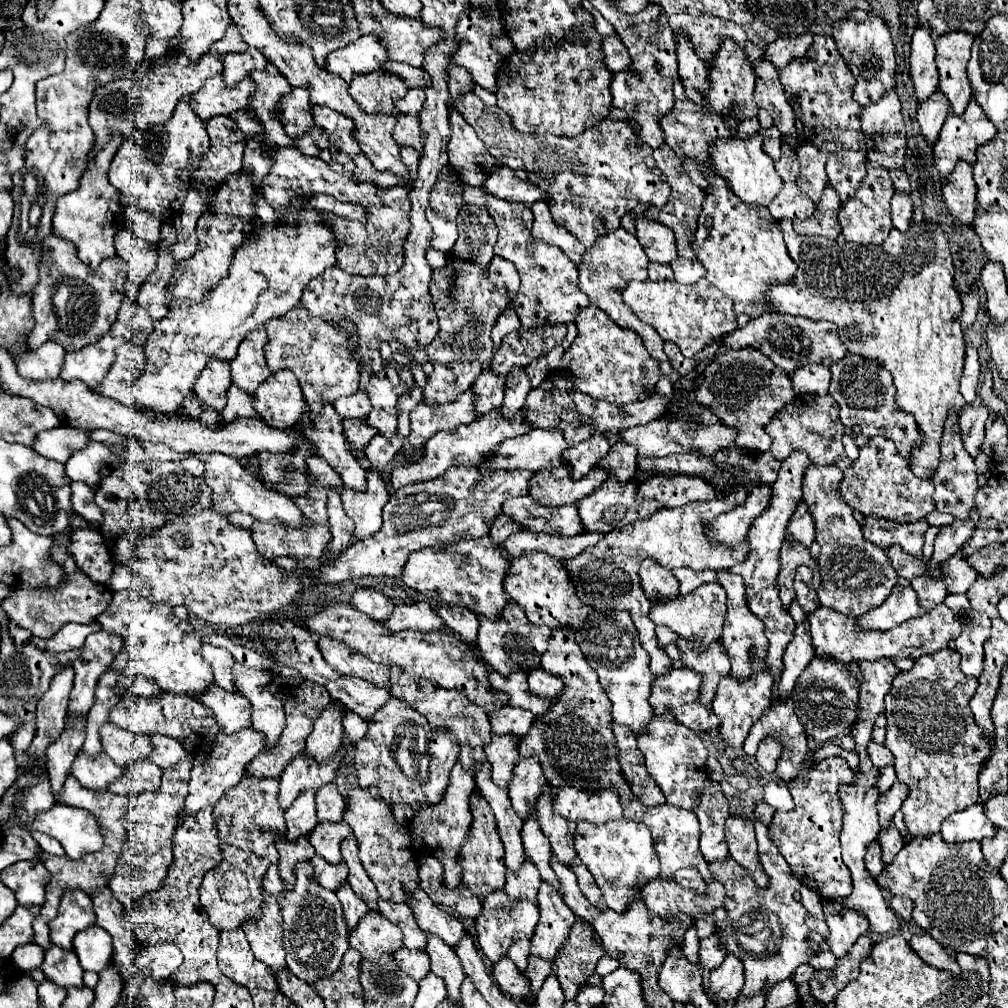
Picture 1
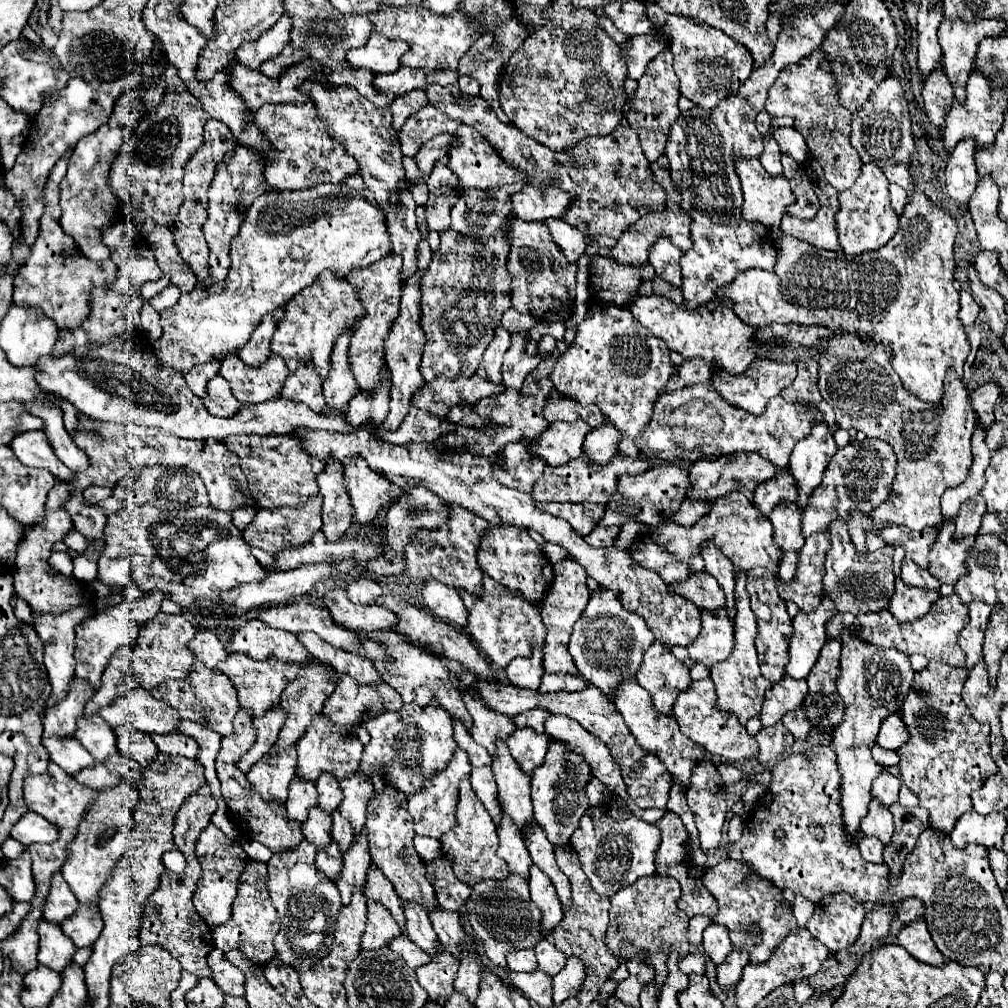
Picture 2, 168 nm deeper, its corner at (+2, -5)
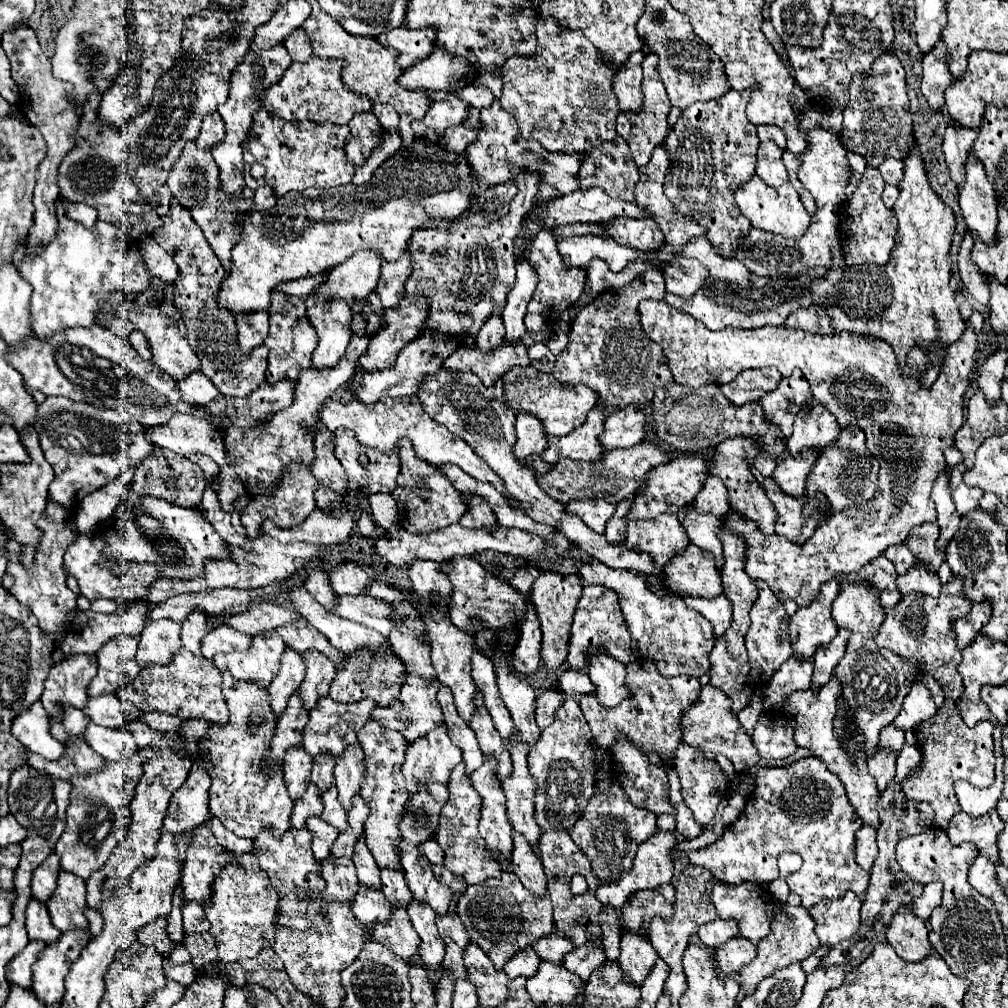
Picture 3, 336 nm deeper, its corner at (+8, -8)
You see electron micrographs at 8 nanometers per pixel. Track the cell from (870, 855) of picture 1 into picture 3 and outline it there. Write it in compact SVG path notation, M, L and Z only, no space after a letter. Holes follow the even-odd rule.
M862 826L856 834L856 862L870 872L876 860L876 830Z

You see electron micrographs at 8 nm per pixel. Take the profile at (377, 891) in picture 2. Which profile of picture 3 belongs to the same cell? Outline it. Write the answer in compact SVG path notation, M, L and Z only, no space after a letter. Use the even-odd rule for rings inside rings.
M364 838L360 840L360 844L356 844L356 854L354 854L354 866L358 870L358 880L372 890L380 890L382 882L380 882L380 868L376 868L376 862L372 860L372 856L368 856L368 848L364 848Z

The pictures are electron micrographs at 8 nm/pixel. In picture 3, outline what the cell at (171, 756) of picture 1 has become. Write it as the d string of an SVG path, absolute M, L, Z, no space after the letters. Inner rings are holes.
M94 722L88 724L88 732L86 732L86 742L100 754L104 756L106 760L128 760L130 756L134 756L140 748L134 740L134 736L120 728L120 730L114 730L114 728L104 728L104 726L98 726Z

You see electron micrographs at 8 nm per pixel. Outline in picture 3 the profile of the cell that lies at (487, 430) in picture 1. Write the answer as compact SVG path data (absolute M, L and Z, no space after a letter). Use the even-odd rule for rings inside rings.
M516 366L504 374L504 404L516 412L534 414L542 422L546 434L564 436L586 420L586 414L596 404L596 392L592 392L592 388L584 384L560 384L552 374L546 374L534 366Z

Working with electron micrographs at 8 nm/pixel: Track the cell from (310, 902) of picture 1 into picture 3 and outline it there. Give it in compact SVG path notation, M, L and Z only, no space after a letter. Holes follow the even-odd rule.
M308 828L288 830L280 840L276 840L272 832L260 832L260 836L256 836L254 840L254 854L258 856L260 868L268 872L270 884L280 894L276 922L288 930L296 928L300 932L308 932L308 928L312 926L312 922L306 918L306 910L312 902L308 898L308 892L312 894L324 892L324 878L320 876L320 864L314 860L310 844L312 844L312 836Z

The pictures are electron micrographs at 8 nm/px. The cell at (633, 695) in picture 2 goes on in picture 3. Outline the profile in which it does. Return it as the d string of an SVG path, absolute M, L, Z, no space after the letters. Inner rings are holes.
M596 656L596 660L592 660L592 668L588 668L588 676L596 686L594 696L604 708L614 708L632 696L632 690L624 680L626 666L612 660L612 656Z

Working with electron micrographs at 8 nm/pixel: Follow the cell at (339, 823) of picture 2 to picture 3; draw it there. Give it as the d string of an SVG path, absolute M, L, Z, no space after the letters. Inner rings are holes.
M334 786L328 792L324 792L322 802L324 802L324 812L320 818L324 822L328 822L330 826L334 826L338 832L344 832L348 828L348 820L346 820L344 808L340 808L340 802L336 800L336 788Z

